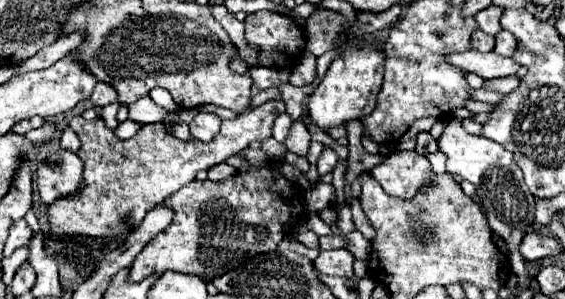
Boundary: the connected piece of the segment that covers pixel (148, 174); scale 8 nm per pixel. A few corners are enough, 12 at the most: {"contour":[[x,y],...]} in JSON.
{"contour":[[266,102],[210,144],[76,116],[84,162],[48,206],[50,240],[126,240],[200,170],[272,136]]}

